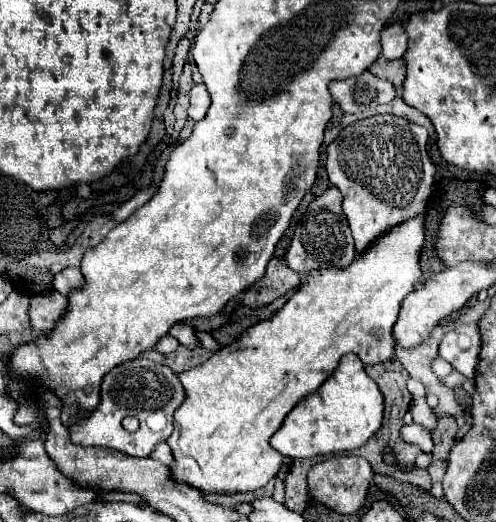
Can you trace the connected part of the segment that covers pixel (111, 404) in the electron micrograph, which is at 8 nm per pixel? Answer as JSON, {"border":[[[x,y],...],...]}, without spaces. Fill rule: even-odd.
{"border":[[[136,358],[132,362],[116,366],[102,382],[102,400],[100,406],[84,420],[78,420],[70,428],[70,440],[78,446],[102,446],[118,450],[126,456],[148,458],[158,442],[168,438],[172,432],[172,414],[184,402],[184,388],[168,366],[156,364],[146,358]],[[136,416],[140,420],[140,428],[136,432],[128,432],[122,428],[122,418]]]}

